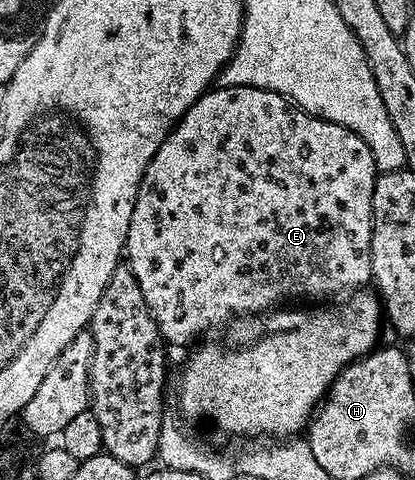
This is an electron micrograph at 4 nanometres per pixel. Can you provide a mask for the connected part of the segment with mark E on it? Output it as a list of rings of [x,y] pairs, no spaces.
[[[215,86],[204,92],[161,142],[157,154],[153,154],[139,183],[133,214],[129,218],[125,264],[133,270],[164,341],[168,345],[194,345],[202,332],[211,332],[229,323],[234,316],[255,316],[290,300],[323,300],[326,296],[342,297],[366,289],[372,283],[371,215],[376,175],[375,159],[369,146],[361,142],[353,130],[322,120],[320,116],[310,116],[296,108],[286,96],[249,86]]]

